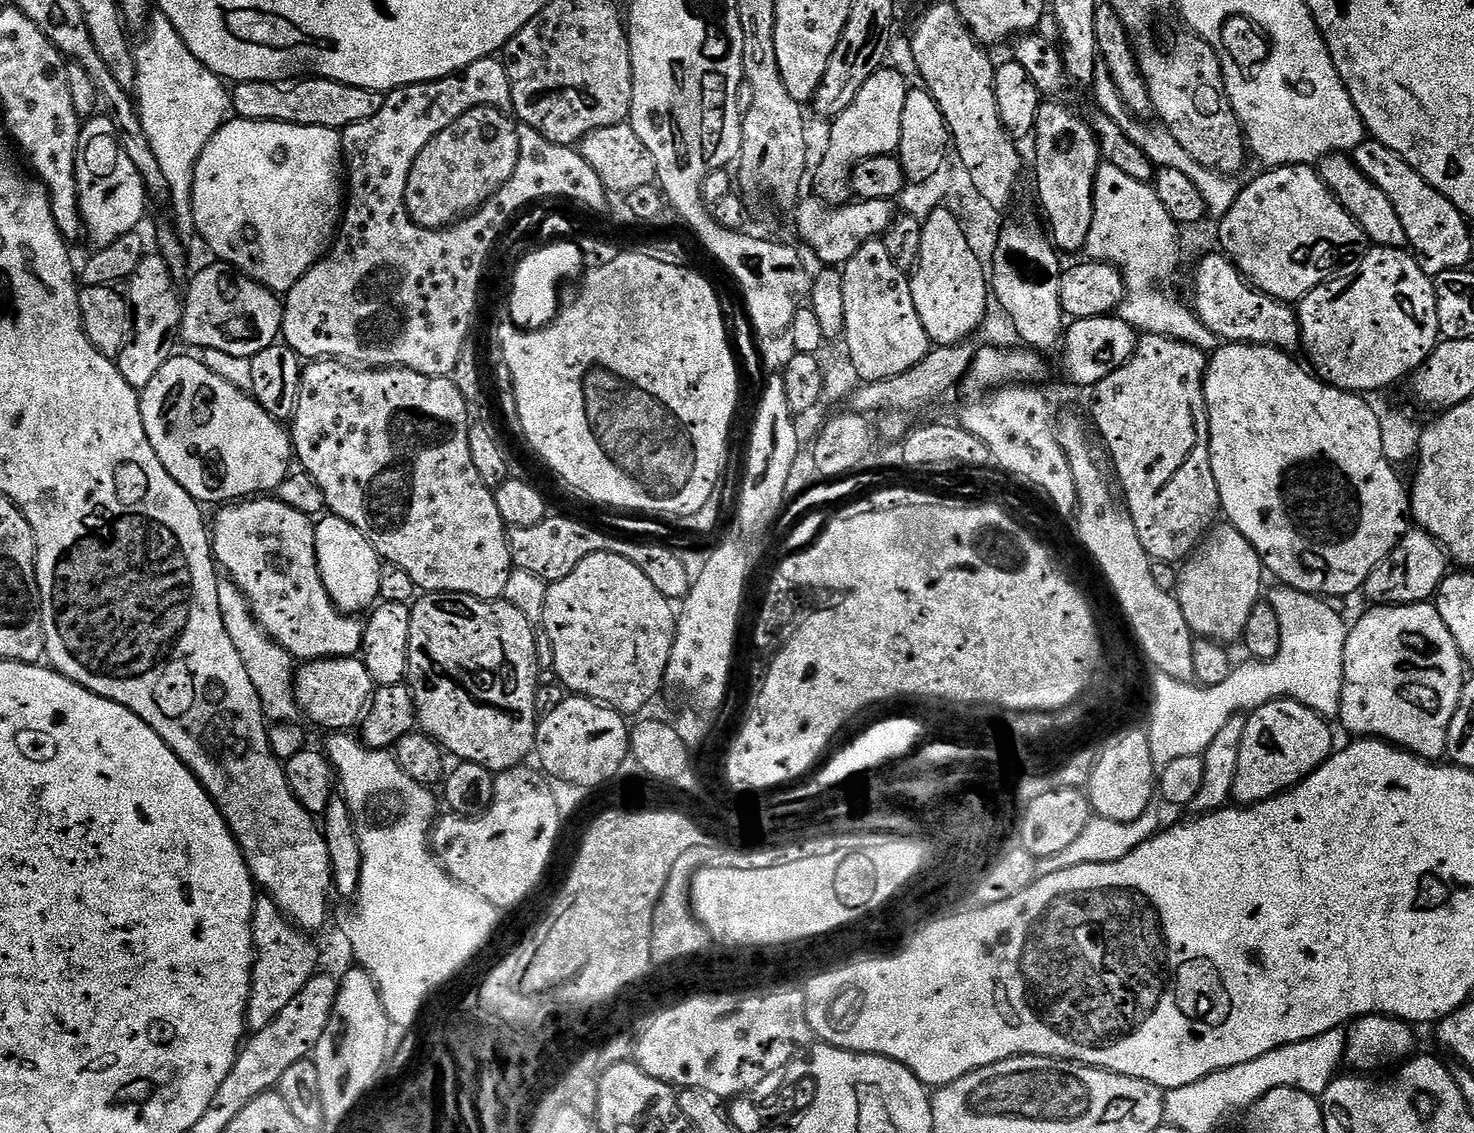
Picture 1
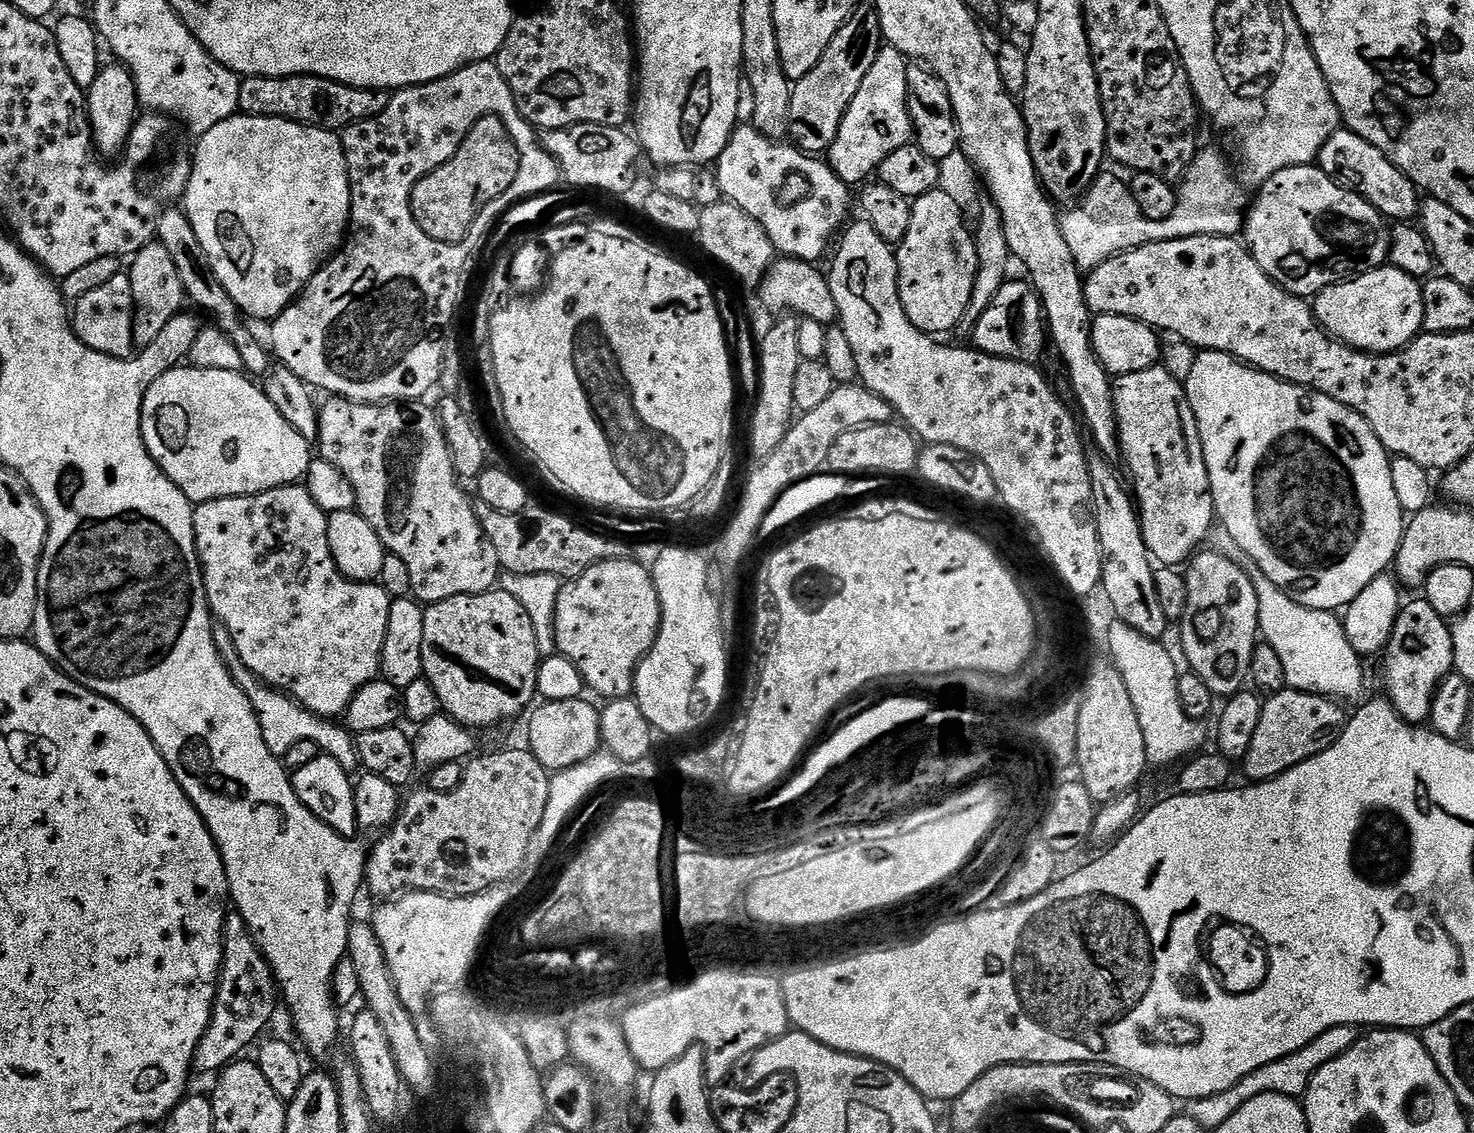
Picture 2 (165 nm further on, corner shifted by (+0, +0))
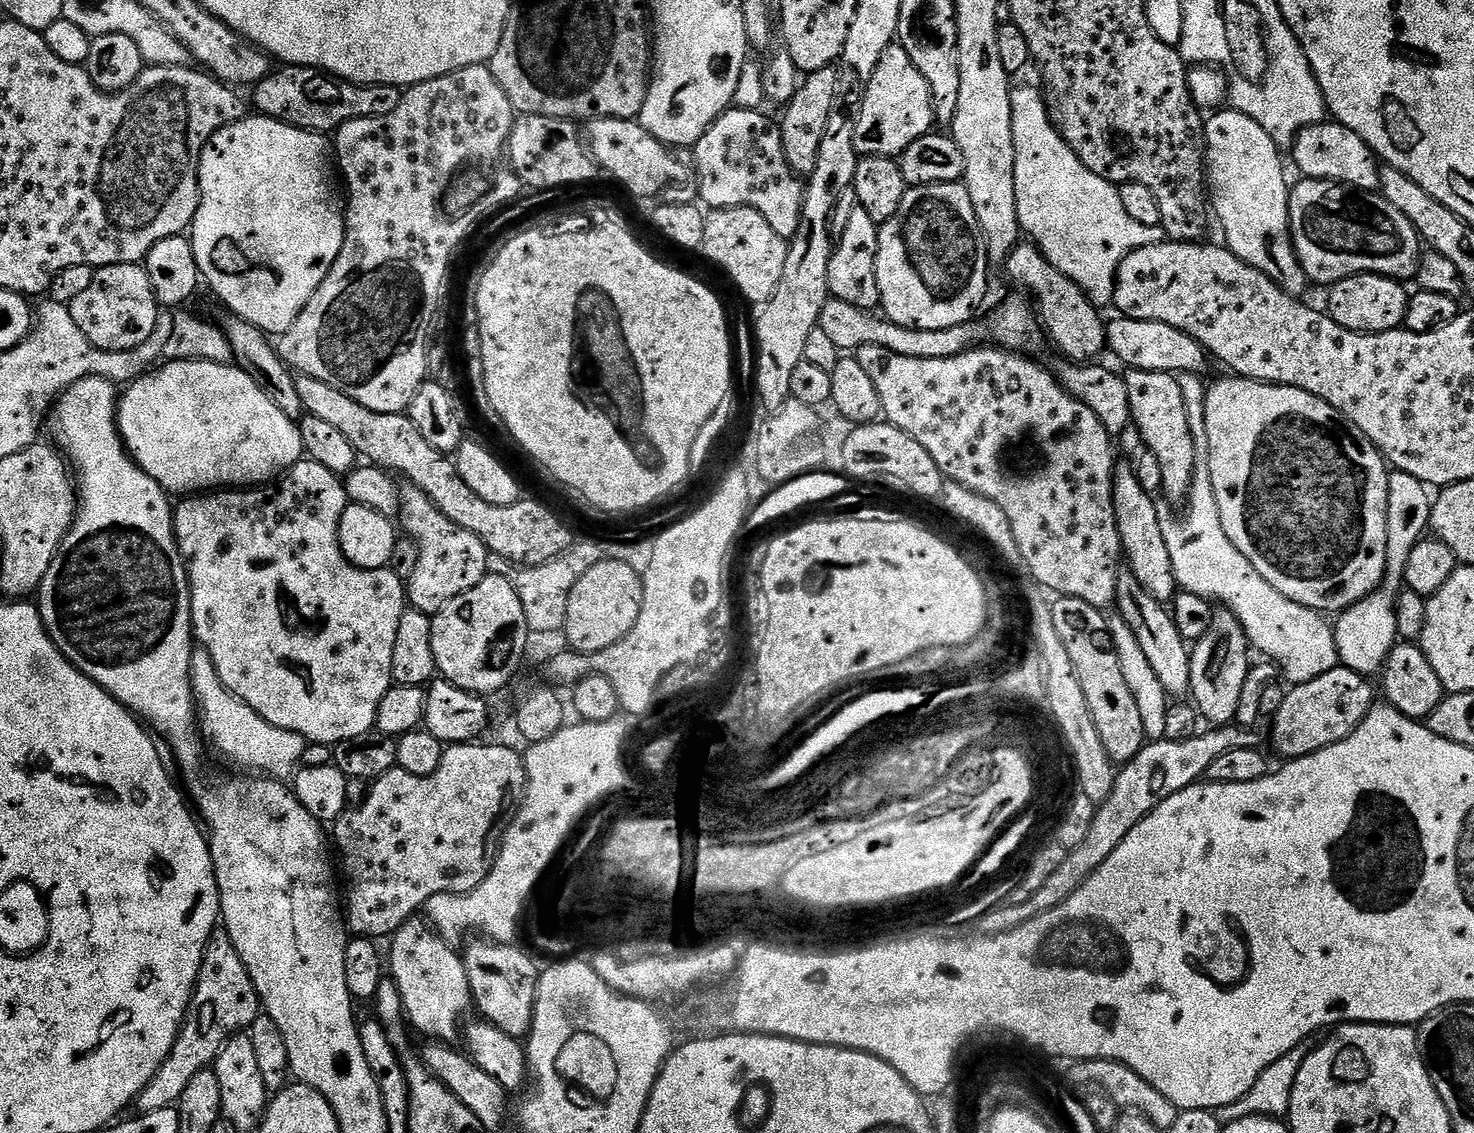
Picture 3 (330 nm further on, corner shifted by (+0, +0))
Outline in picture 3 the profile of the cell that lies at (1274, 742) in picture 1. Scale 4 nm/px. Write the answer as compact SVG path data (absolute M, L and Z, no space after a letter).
M1337 666L1326 670L1318 678L1310 682L1289 687L1284 693L1282 706L1278 706L1275 716L1271 717L1272 724L1272 744L1276 747L1276 752L1285 761L1297 760L1306 754L1314 754L1334 742L1342 742L1353 730L1364 721L1366 714L1370 711L1374 703L1372 688L1369 677L1359 676L1354 670Z

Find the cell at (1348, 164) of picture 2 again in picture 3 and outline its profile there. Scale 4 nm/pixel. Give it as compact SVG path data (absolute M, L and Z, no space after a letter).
M1321 122L1303 128L1291 141L1292 160L1301 177L1309 180L1335 180L1353 190L1376 192L1380 186L1378 160L1368 143L1344 124Z

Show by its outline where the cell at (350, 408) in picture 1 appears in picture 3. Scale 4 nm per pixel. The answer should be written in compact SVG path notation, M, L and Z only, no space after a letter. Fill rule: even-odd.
M404 486L398 492L398 524L406 531L407 539L416 543L414 574L406 582L406 600L419 612L435 614L458 594L466 594L484 576L489 575L488 548L470 530L462 530L442 515L422 490ZM404 527L404 528L403 528Z

